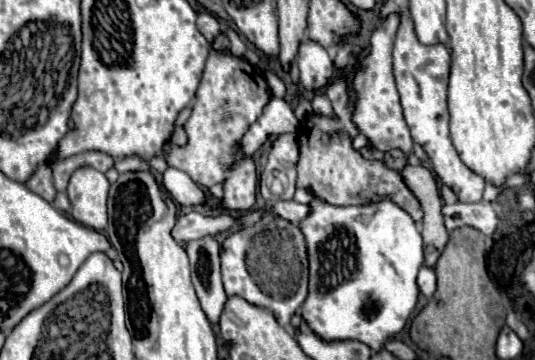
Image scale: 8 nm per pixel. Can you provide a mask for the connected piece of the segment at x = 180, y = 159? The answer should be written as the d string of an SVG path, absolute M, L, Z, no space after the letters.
M210 50L192 114L184 124L188 144L184 148L172 146L166 156L166 162L170 166L184 170L200 186L214 186L216 182L224 182L224 198L220 206L230 210L250 210L256 202L254 160L240 160L236 168L232 168L232 162L236 160L236 146L240 138L244 136L248 126L256 122L256 118L262 114L262 108L270 100L268 86L266 90L260 90L256 80L240 70L242 62L242 58L236 58L230 52Z

